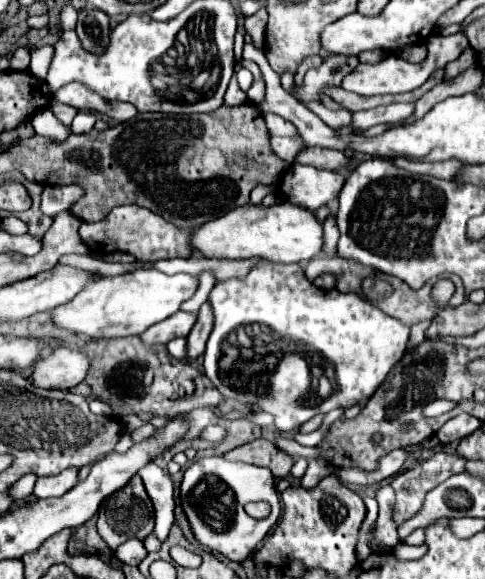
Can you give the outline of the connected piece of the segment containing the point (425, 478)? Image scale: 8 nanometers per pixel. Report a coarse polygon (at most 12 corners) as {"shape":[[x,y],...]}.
{"shape":[[438,452],[392,480],[392,520],[420,512],[424,496],[466,460]]}

